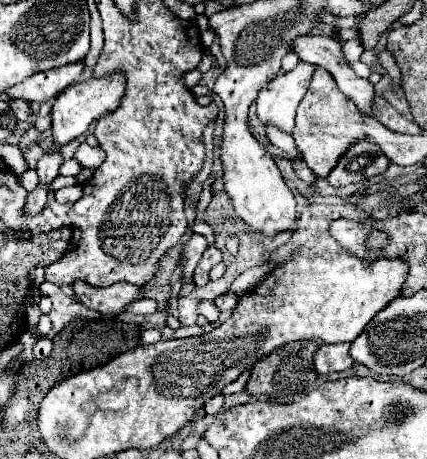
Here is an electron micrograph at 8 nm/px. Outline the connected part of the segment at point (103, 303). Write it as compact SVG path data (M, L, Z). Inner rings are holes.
M118 282L108 288L90 288L88 284L74 284L78 300L100 314L118 314L126 304L142 298L142 288Z

